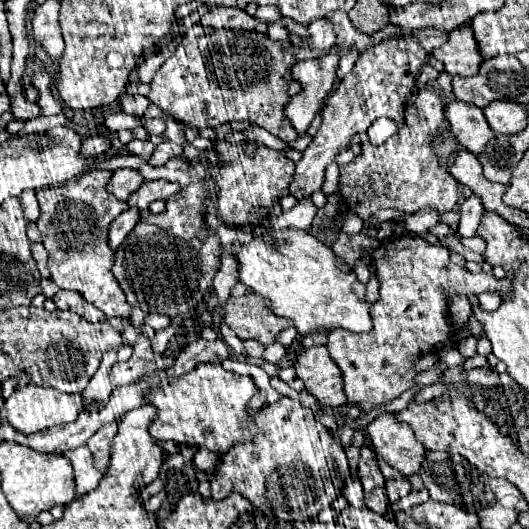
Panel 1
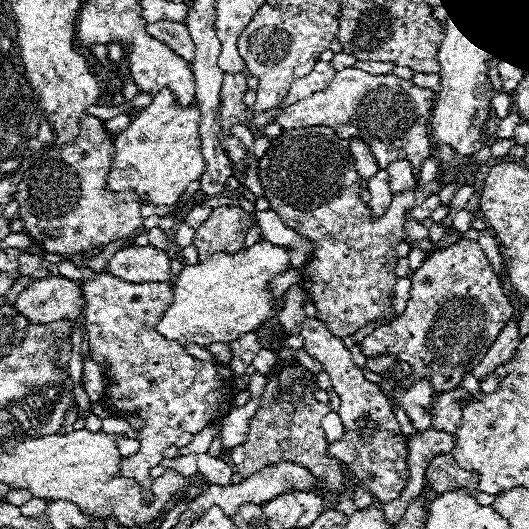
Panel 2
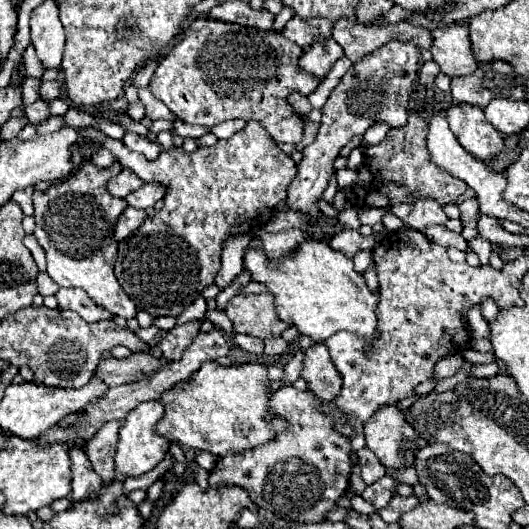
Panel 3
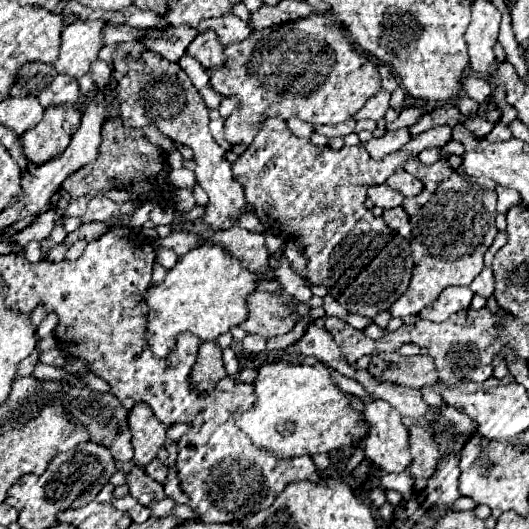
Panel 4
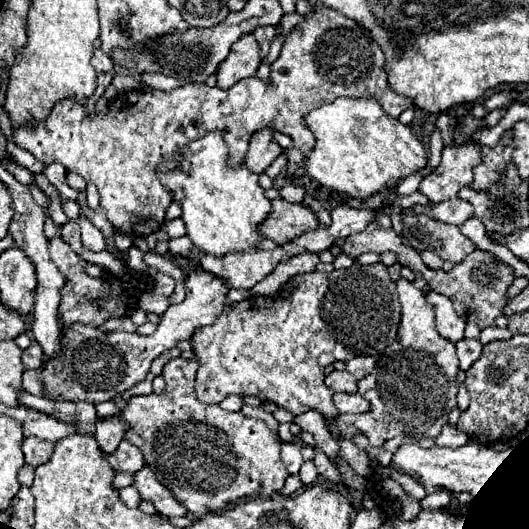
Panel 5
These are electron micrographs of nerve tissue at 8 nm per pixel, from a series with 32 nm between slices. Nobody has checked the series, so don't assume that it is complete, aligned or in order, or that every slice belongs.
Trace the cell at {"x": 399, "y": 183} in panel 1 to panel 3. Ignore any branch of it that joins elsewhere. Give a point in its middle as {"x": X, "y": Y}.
{"x": 393, "y": 171}

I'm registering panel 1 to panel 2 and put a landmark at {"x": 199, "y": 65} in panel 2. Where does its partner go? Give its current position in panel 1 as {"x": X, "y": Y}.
{"x": 116, "y": 413}

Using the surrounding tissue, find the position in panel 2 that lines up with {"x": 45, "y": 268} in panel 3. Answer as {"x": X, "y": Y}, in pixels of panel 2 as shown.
{"x": 360, "y": 67}

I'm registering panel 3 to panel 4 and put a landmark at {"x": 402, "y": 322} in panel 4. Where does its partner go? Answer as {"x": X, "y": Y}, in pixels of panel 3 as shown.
{"x": 126, "y": 322}

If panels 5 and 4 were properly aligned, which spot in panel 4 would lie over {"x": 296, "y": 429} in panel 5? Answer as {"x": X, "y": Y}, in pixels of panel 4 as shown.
{"x": 368, "y": 134}

